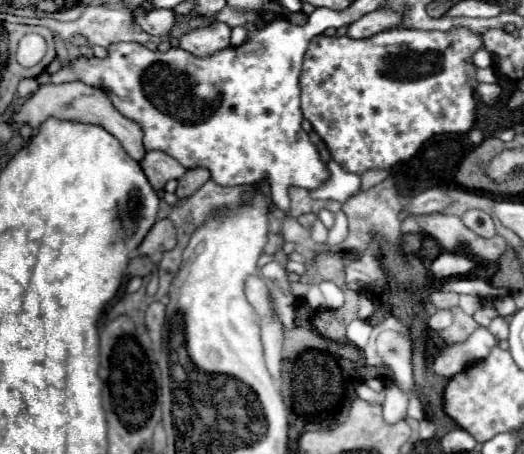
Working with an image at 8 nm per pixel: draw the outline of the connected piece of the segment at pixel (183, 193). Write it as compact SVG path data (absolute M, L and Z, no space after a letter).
M187 169L187 173L179 179L179 187L177 187L177 197L179 199L187 199L189 195L193 195L203 183L209 181L209 171L207 169Z

